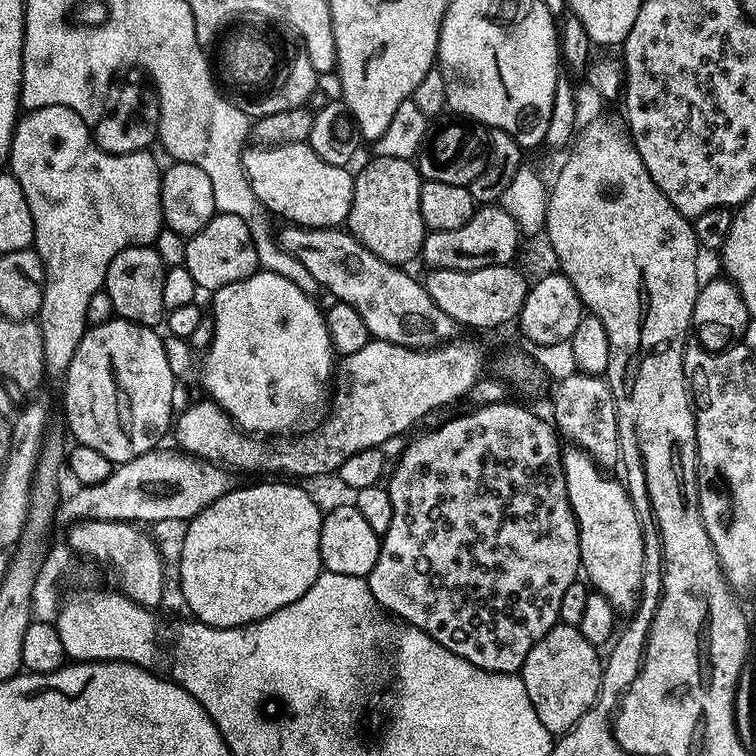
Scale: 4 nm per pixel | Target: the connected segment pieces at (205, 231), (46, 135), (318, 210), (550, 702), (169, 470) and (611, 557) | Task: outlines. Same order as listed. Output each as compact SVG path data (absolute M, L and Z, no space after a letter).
M221 212L213 216L210 223L198 230L195 236L187 237L186 258L182 266L190 270L190 278L194 278L197 289L204 290L227 289L234 282L250 278L261 267L261 263L248 224L234 214Z
M46 106L45 108L33 108L27 114L21 115L16 121L16 133L12 135L12 150L10 153L10 171L13 176L22 182L22 190L26 194L26 202L30 202L30 214L34 218L34 230L36 239L34 241L34 251L42 258L44 263L44 297L40 307L38 323L42 330L42 342L44 343L44 370L49 377L63 377L67 372L70 362L74 358L74 350L78 350L80 339L84 337L88 319L86 318L86 305L90 303L90 298L101 291L106 278L106 270L110 262L122 250L135 248L137 246L148 246L156 239L162 227L162 217L160 214L160 178L162 175L161 165L156 165L156 160L151 155L151 151L131 152L125 156L112 156L108 152L102 151L96 145L94 132L89 125L84 123L84 119L74 110L66 106Z
M283 144L277 148L260 148L242 156L244 168L248 172L248 180L252 183L254 194L269 213L277 212L285 216L293 225L306 229L334 228L343 225L348 219L348 211L352 205L353 173L347 167L339 168L327 164L309 144Z
M556 623L554 627L533 643L530 654L524 656L524 665L520 667L519 677L526 686L526 694L530 694L530 702L534 706L534 714L542 721L542 726L553 734L569 732L580 721L582 714L592 709L592 703L600 693L602 679L602 656L599 656L597 645L586 642L582 638L579 627L574 624Z
M157 446L125 464L115 465L106 482L77 487L76 493L58 508L59 519L81 520L181 520L187 522L206 506L232 491L233 473L227 467L183 450L171 452Z
M572 446L563 453L568 501L580 527L580 563L587 583L610 602L617 613L635 613L644 586L644 532L627 487L607 480L586 452Z

